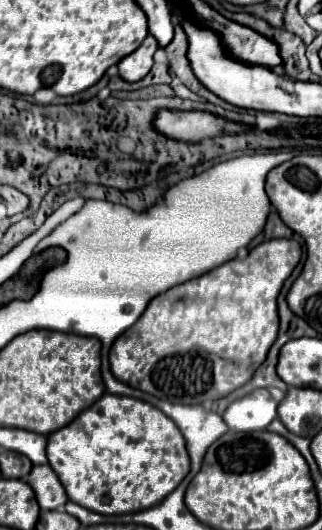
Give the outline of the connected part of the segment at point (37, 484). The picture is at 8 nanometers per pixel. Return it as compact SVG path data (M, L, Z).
M34 465L30 475L26 477L26 483L34 489L36 499L44 511L62 509L68 501L60 479L54 475L52 467L48 465Z

